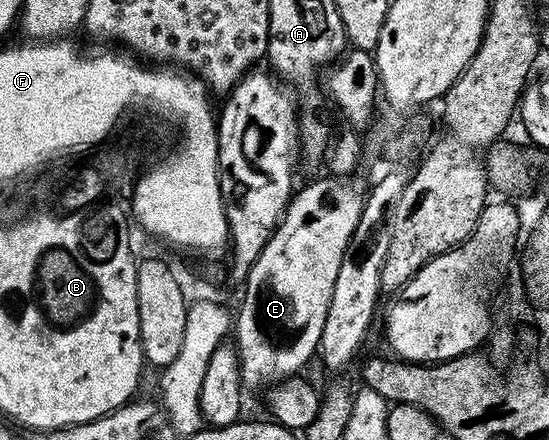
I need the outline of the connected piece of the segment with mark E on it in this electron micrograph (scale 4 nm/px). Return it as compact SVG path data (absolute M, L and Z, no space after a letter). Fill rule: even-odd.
M328 180L308 184L292 196L282 219L249 270L243 285L244 301L240 313L234 316L234 343L240 356L241 378L249 389L267 380L279 382L303 373L300 371L307 366L308 359L317 355L343 252L348 250L356 232L365 201L366 192L362 189L339 188Z

